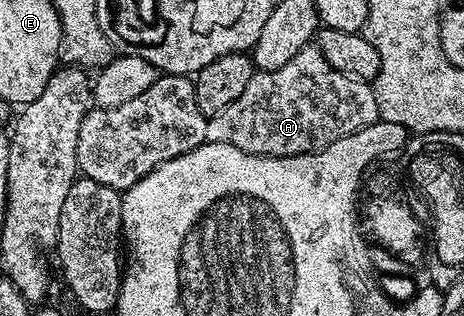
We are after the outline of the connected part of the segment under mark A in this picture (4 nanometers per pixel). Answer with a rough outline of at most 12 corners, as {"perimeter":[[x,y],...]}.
{"perimeter":[[298,50],[253,71],[206,141],[317,152],[379,120],[373,85]]}

